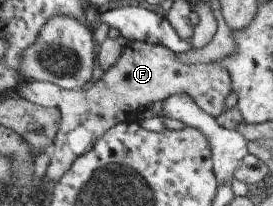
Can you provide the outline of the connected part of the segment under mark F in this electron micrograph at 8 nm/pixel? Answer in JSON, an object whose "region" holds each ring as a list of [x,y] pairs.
{"region":[[[140,41],[126,43],[119,59],[87,91],[66,90],[51,82],[29,80],[21,82],[18,94],[27,101],[45,107],[57,107],[61,121],[51,145],[50,163],[44,183],[56,183],[67,173],[80,155],[91,151],[97,140],[114,125],[127,121],[127,115],[139,107],[150,107],[153,102],[164,101],[171,94],[187,92],[194,102],[214,118],[227,109],[225,97],[231,93],[228,71],[220,63],[179,63],[175,53],[161,44]]]}

